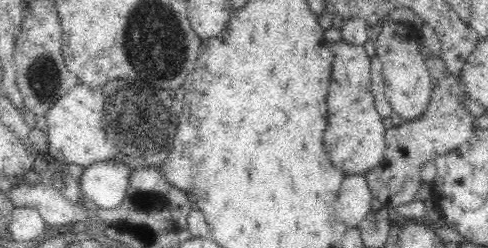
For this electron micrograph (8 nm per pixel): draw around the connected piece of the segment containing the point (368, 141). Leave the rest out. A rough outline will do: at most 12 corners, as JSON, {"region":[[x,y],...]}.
{"region":[[332,43],[323,145],[346,176],[385,149],[363,45]]}

